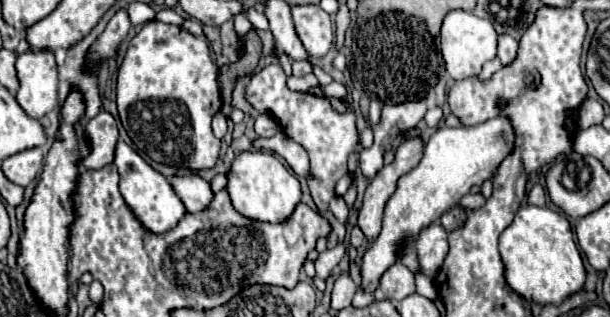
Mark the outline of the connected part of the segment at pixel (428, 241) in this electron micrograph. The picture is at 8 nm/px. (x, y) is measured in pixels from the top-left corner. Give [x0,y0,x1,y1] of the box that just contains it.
[413,221,449,277]

